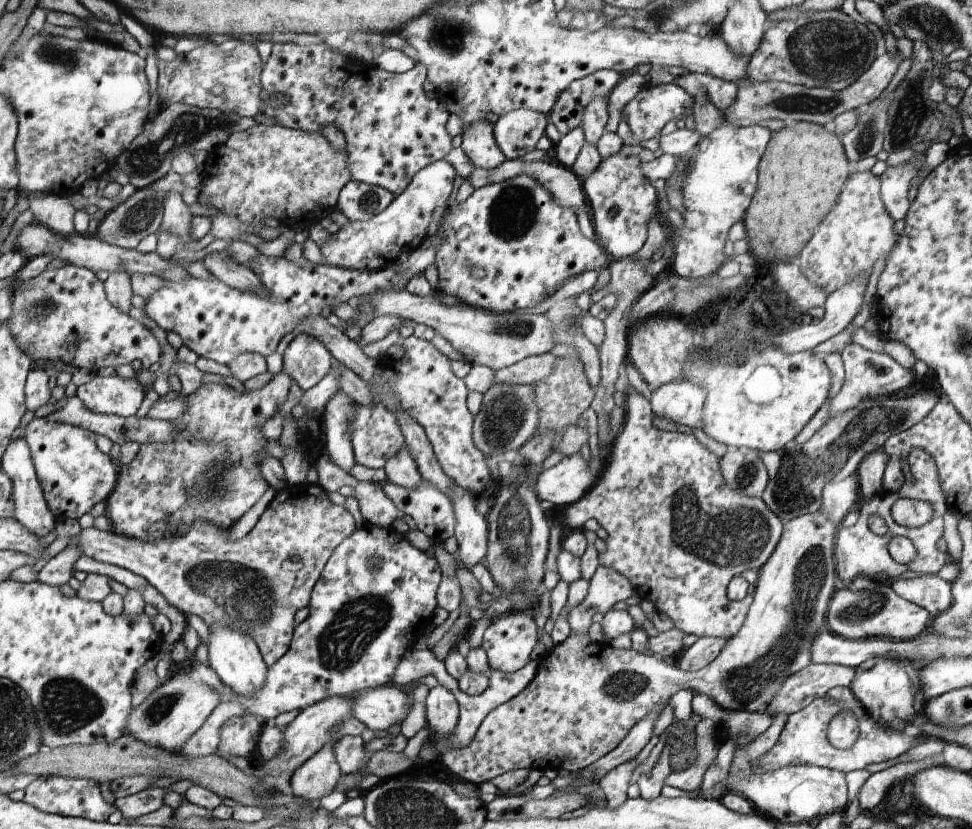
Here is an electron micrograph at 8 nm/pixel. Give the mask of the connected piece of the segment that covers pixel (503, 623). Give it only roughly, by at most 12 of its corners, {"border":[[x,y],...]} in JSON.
{"border":[[528,611],[507,612],[484,631],[492,672],[526,666],[536,644]]}

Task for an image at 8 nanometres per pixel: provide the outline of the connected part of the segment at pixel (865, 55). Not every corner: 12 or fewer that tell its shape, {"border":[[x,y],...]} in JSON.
{"border":[[842,10],[768,13],[745,84],[838,92],[880,53]]}

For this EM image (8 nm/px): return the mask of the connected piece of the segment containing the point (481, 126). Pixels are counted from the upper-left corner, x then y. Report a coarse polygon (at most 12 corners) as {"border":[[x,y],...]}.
{"border":[[494,123],[468,128],[462,150],[475,168],[500,167]]}

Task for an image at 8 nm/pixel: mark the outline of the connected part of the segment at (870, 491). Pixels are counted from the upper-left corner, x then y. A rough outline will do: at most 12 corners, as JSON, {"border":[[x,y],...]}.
{"border":[[882,450],[860,459],[860,492],[871,499],[884,491],[888,457]]}

